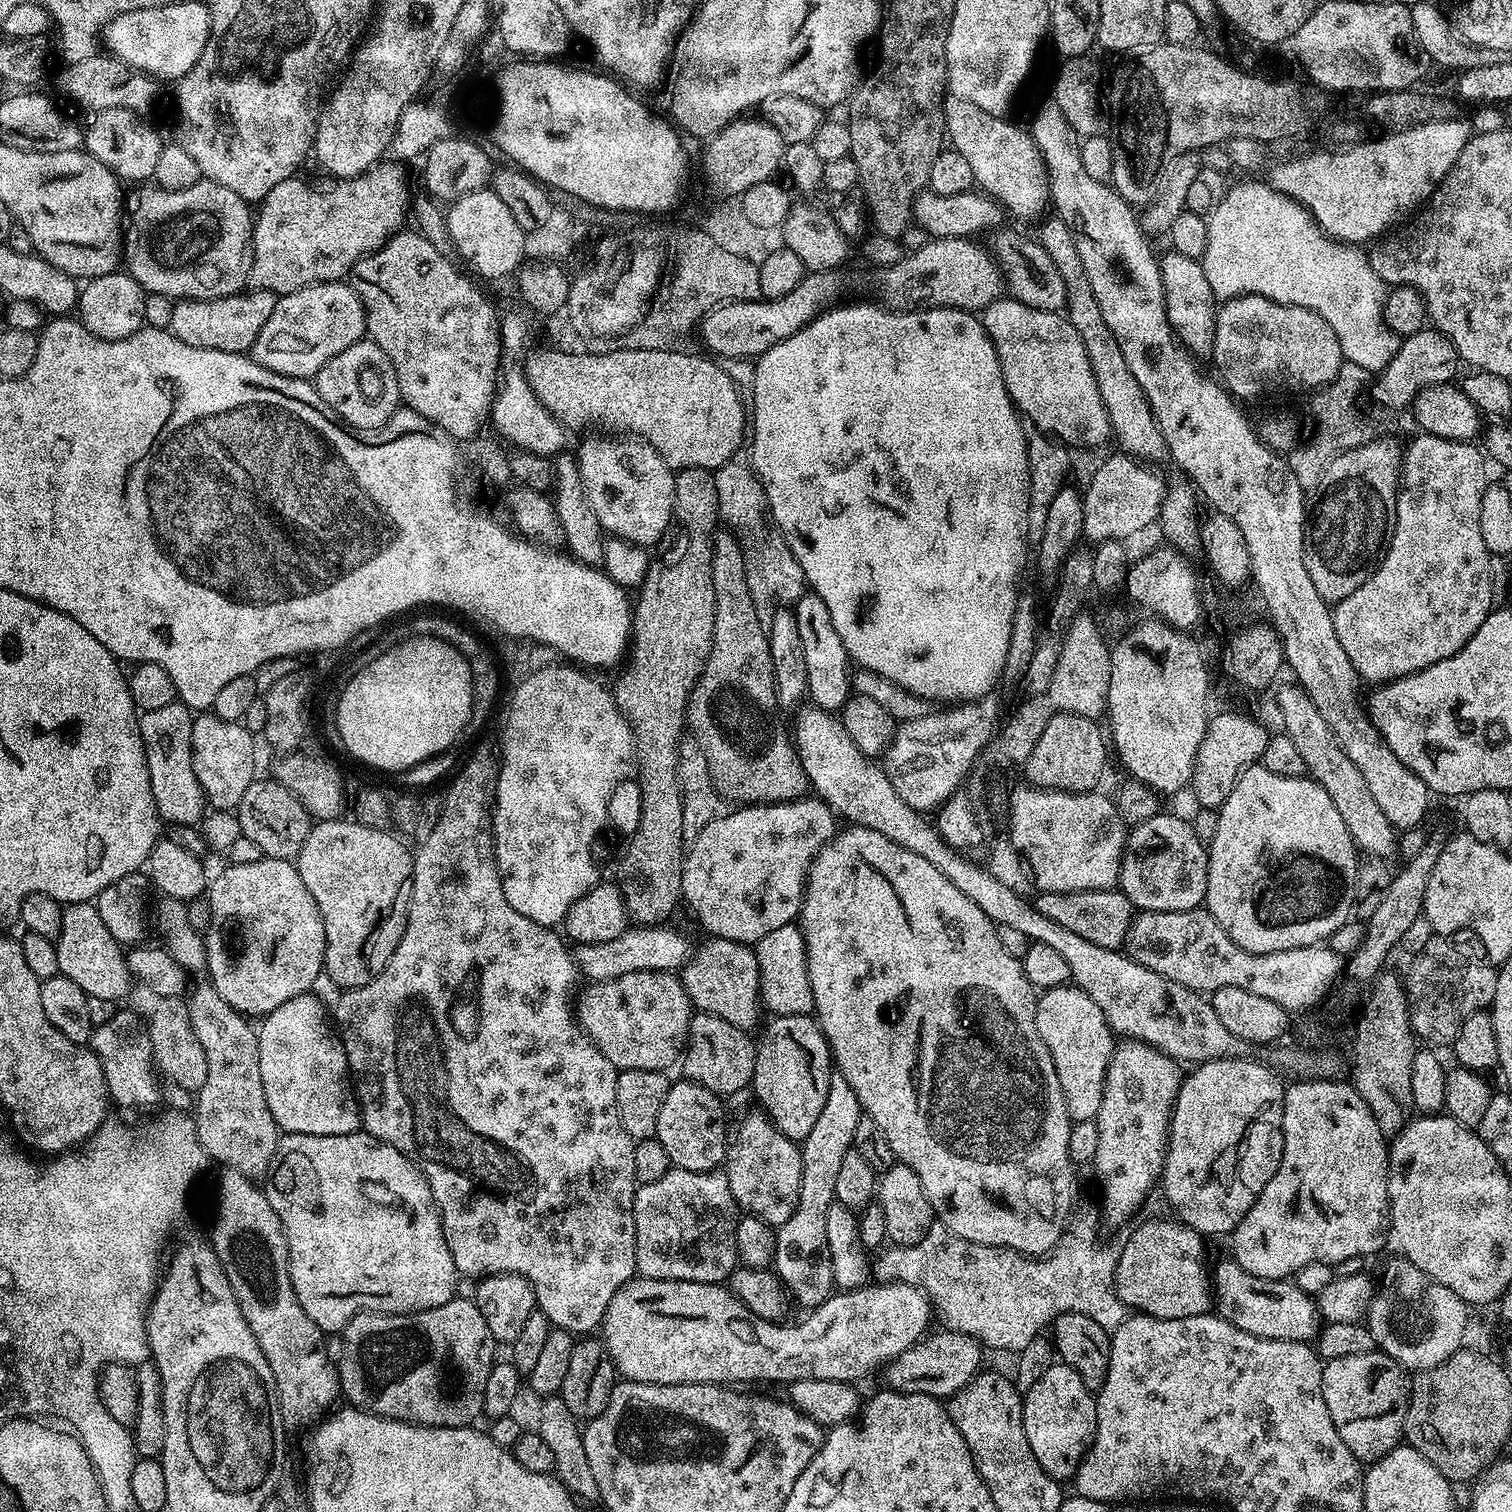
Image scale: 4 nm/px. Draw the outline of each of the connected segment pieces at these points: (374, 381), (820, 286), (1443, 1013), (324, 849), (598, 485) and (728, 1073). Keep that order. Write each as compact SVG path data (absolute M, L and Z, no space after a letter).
M367 338L354 342L354 346L346 346L342 354L330 357L316 372L314 383L318 394L322 394L322 402L353 428L380 428L402 404L398 378L390 358L386 358L379 346Z
M843 271L808 272L790 294L773 300L733 300L721 303L712 309L702 321L704 328L704 344L709 353L717 357L729 356L736 360L739 356L758 358L768 348L778 342L790 338L800 328L804 328L811 320L821 316L825 310L831 309L836 300L844 292Z
M1434 934L1424 949L1411 957L1408 976L1403 977L1412 1031L1428 1046L1452 1045L1454 1038L1458 1038L1458 1030L1462 1030L1462 1022L1492 1003L1497 969L1483 959L1471 960L1463 956L1452 942L1449 937Z
M352 818L321 820L313 823L294 861L324 919L324 972L344 990L366 986L378 975L408 921L413 853L392 834Z
M608 438L612 440L592 440L578 455L580 474L586 498L598 514L598 522L605 533L613 537L628 540L631 544L653 546L664 536L664 531L673 523L672 507L674 506L674 486L676 478L673 469L651 446L639 438Z
M697 1011L688 1021L688 1035L682 1048L683 1075L721 1098L732 1096L743 1088L747 1089L752 1083L756 1061L756 1044L748 1036L751 1035L745 1029L730 1026L726 1018Z

